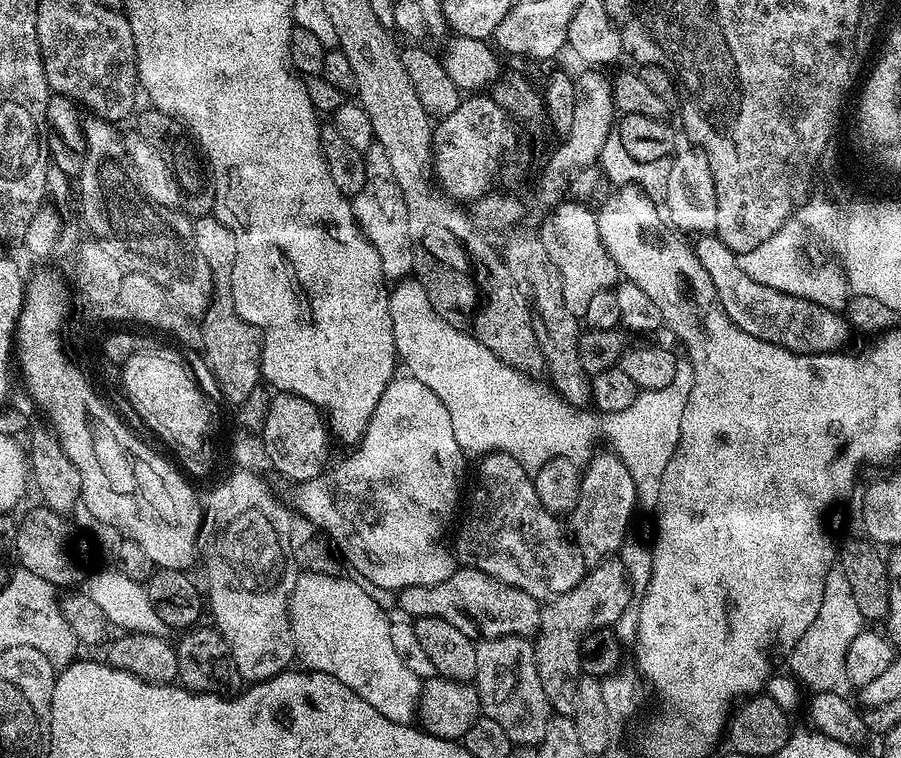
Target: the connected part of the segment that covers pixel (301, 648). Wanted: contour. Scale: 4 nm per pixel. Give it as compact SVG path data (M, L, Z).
M307 570L301 573L301 576L297 575L293 579L288 598L288 619L292 622L297 653L301 657L312 656L311 671L330 674L354 694L358 694L358 698L370 702L370 706L374 706L374 710L378 710L382 718L390 718L390 722L395 724L411 725L416 716L416 705L420 703L422 680L404 665L405 657L394 650L390 640L390 618L371 596L373 593L359 579L351 580L348 576L342 576L343 574L332 575Z

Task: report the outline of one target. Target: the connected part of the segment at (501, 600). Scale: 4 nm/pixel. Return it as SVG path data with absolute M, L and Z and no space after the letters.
M471 566L457 567L455 574L446 578L446 582L442 582L436 588L426 586L401 588L398 596L405 617L449 620L458 630L469 634L475 633L476 624L480 624L479 635L484 638L494 636L528 638L540 627L541 601Z

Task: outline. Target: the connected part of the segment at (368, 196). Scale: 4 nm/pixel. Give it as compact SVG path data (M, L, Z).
M386 162L369 163L364 170L364 185L351 201L352 215L355 217L359 234L376 253L376 263L385 281L399 282L413 271L412 242L408 212L404 195L392 176L391 166Z

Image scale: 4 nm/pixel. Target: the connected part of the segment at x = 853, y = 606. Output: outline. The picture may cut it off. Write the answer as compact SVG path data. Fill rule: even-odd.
M834 566L826 574L826 586L822 594L822 606L818 606L818 618L806 626L806 634L798 638L787 657L792 672L813 693L825 692L848 696L853 691L850 678L846 674L846 654L850 642L865 627L866 621L858 602L854 602L854 590L850 590L850 581L839 566Z

